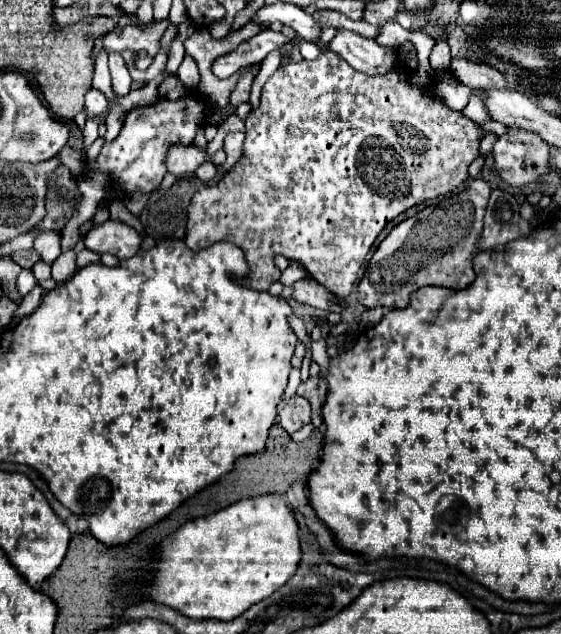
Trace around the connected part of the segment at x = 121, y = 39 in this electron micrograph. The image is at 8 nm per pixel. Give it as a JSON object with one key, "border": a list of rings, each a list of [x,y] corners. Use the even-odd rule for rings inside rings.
{"border":[[[153,21],[145,29],[137,29],[137,27],[129,27],[129,25],[123,29],[115,29],[113,33],[107,33],[103,37],[103,49],[107,53],[147,51],[149,57],[155,57],[159,51],[159,39],[165,33],[167,25],[169,25],[169,21]]]}

